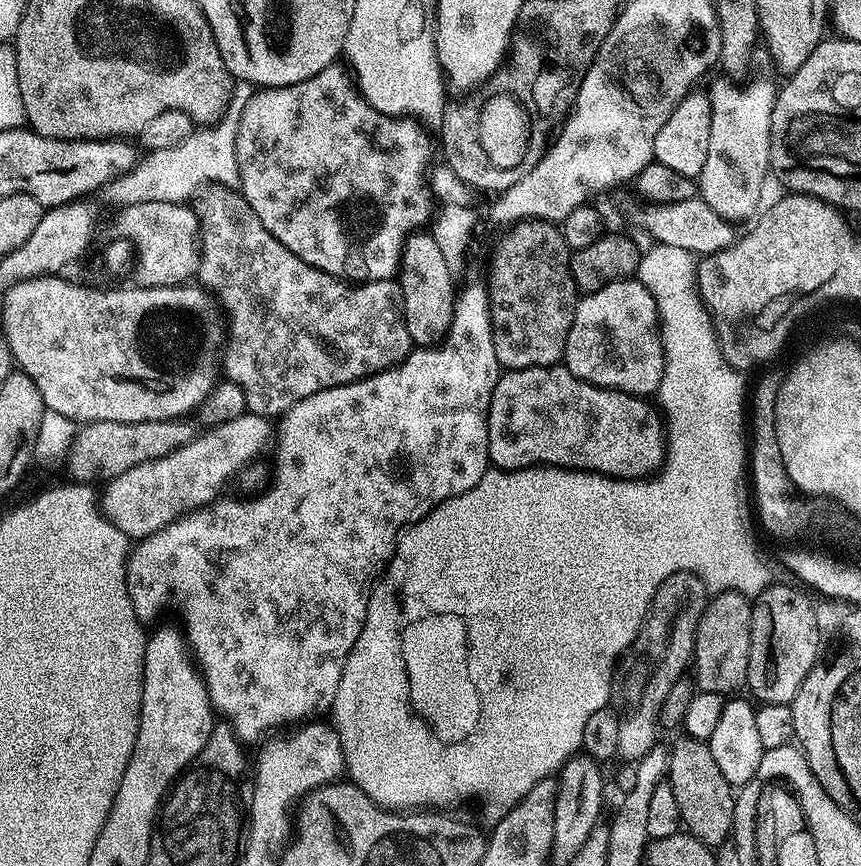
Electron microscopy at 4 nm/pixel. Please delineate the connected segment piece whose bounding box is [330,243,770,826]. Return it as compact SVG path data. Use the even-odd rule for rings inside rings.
M653 243L651 247L652 249L649 252L647 249L641 255L636 276L644 283L646 290L650 290L650 294L654 298L656 314L660 318L660 341L664 343L664 373L658 389L658 397L660 396L658 408L662 413L663 423L666 425L666 451L664 453L664 463L659 471L647 478L638 480L617 480L615 476L603 476L600 472L581 472L574 468L533 466L519 468L513 472L505 472L503 468L493 467L491 470L484 472L482 478L478 478L478 482L474 486L470 486L470 490L458 494L454 498L446 498L441 504L434 506L434 510L430 510L430 514L426 514L422 519L409 524L403 532L399 533L396 549L387 568L384 569L382 575L372 586L372 593L368 599L368 609L366 610L366 622L362 626L362 634L358 634L358 642L354 642L354 646L346 658L342 678L338 682L338 694L334 694L334 702L330 709L330 720L336 729L338 738L342 742L347 779L352 779L351 783L355 787L359 788L361 792L365 792L373 802L379 804L385 810L420 810L425 806L432 810L452 810L455 804L464 804L467 800L484 800L484 816L489 820L489 825L494 826L502 818L506 818L506 814L510 814L510 810L514 810L514 806L518 806L518 802L522 798L526 798L526 794L530 794L531 788L538 786L538 782L555 777L559 773L560 767L570 757L577 755L584 748L586 718L592 717L598 710L609 707L612 698L612 674L617 659L623 656L624 651L634 642L634 638L648 613L652 593L658 590L658 586L662 582L666 582L666 578L670 574L693 572L704 583L704 587L708 589L709 593L712 594L717 592L741 592L744 596L755 598L761 596L770 586L768 568L764 565L759 550L751 544L750 536L742 530L740 512L736 509L736 496L734 494L736 472L746 472L746 388L744 392L744 380L740 377L743 375L728 363L728 359L724 357L720 349L720 341L716 338L716 326L712 322L712 313L704 305L704 299L700 296L700 289L696 287L697 257L691 252L682 250L682 246L666 246L665 244ZM683 476L686 487L700 488L700 492L676 492L680 488L680 479Z

